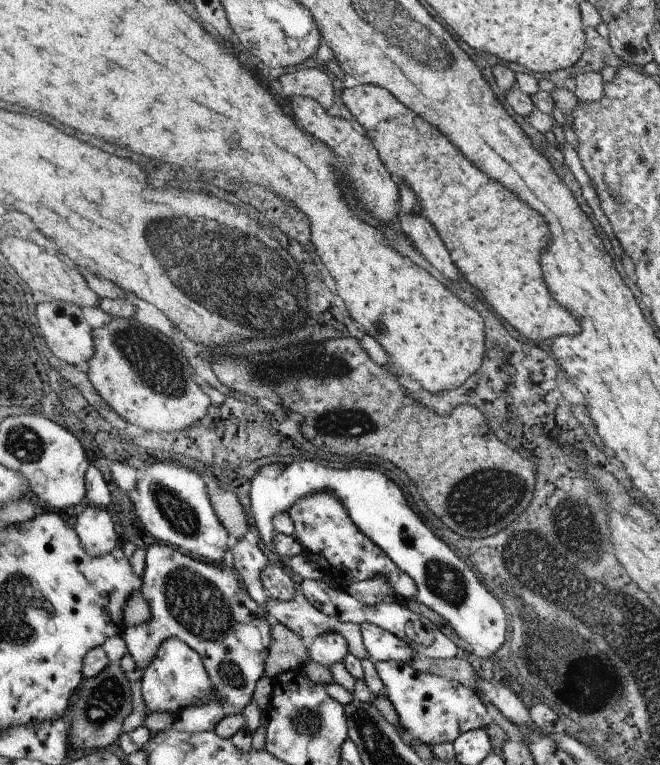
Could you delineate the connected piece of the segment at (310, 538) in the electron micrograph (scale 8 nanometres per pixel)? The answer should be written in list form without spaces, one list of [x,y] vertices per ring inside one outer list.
[[[320,491],[306,495],[297,500],[288,511],[295,526],[294,537],[300,541],[304,548],[304,554],[315,563],[319,564],[320,570],[328,577],[337,580],[342,586],[358,581],[366,581],[373,577],[383,577],[393,588],[396,597],[402,600],[413,599],[418,594],[416,581],[409,577],[393,560],[374,544],[351,519],[349,510],[345,504],[332,491]]]

